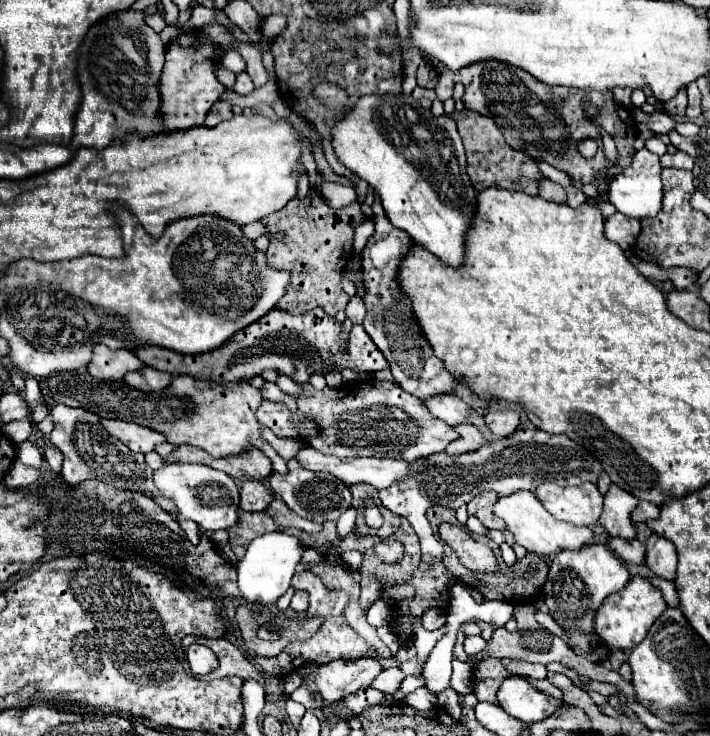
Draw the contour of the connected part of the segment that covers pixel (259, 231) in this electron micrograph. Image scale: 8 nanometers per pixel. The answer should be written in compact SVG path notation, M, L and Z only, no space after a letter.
M251 223L251 225L247 225L247 227L243 227L243 235L245 235L245 239L257 239L257 237L261 237L261 235L265 235L265 225L263 223Z

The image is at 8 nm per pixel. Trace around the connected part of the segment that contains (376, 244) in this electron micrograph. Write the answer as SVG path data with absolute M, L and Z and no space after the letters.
M377 191L373 195L375 195L375 203L371 209L375 215L373 217L375 233L363 249L363 263L361 263L363 283L367 289L367 293L365 293L367 315L365 315L363 327L369 333L369 337L373 339L373 343L377 345L377 349L385 355L395 381L407 393L411 393L419 399L427 399L437 393L451 393L453 387L457 385L457 379L449 375L449 371L443 367L443 363L431 351L431 345L419 331L419 325L413 317L409 299L397 287L397 271L399 271L403 257L407 255L407 251L411 247L411 237L405 231L399 231L397 227L393 227L389 223L387 215L379 203Z

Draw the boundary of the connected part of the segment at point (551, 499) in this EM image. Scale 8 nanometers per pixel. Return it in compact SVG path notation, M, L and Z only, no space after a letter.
M541 483L535 489L535 495L553 517L573 525L589 527L599 521L603 511L603 497L593 483L577 487Z

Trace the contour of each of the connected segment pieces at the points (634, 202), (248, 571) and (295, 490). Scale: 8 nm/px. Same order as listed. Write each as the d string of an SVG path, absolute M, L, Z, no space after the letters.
M641 149L633 155L633 161L629 167L625 167L619 175L613 177L609 183L609 201L615 205L615 209L627 217L655 217L659 213L661 201L663 201L663 185L661 185L661 165L659 157L647 149Z
M275 531L275 533L265 533L257 539L251 541L247 555L243 561L239 561L237 573L239 573L239 591L247 603L259 603L259 605L273 605L277 599L289 589L291 577L295 573L297 563L301 561L303 555L303 545L297 537Z
M295 459L287 461L287 473L279 475L279 473L271 473L269 477L269 485L273 489L273 493L277 497L281 497L287 507L291 511L295 511L297 515L311 519L315 523L325 523L325 521L337 521L339 515L349 509L351 505L351 493L349 487L345 483L339 483L339 479L335 479L333 475L327 473L315 473L315 471L307 471L303 467L299 467L299 463L295 463Z

